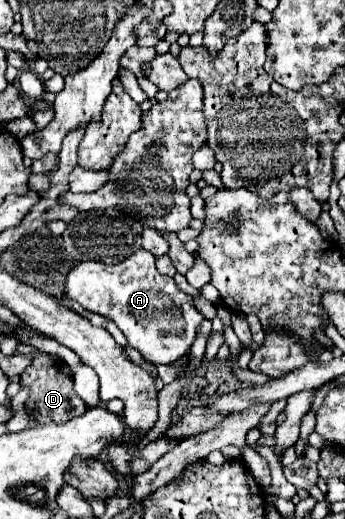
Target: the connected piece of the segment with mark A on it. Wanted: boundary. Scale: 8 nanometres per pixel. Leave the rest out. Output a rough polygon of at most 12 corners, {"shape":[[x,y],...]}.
{"shape":[[142,248],[78,262],[68,298],[116,322],[156,366],[204,316]]}

